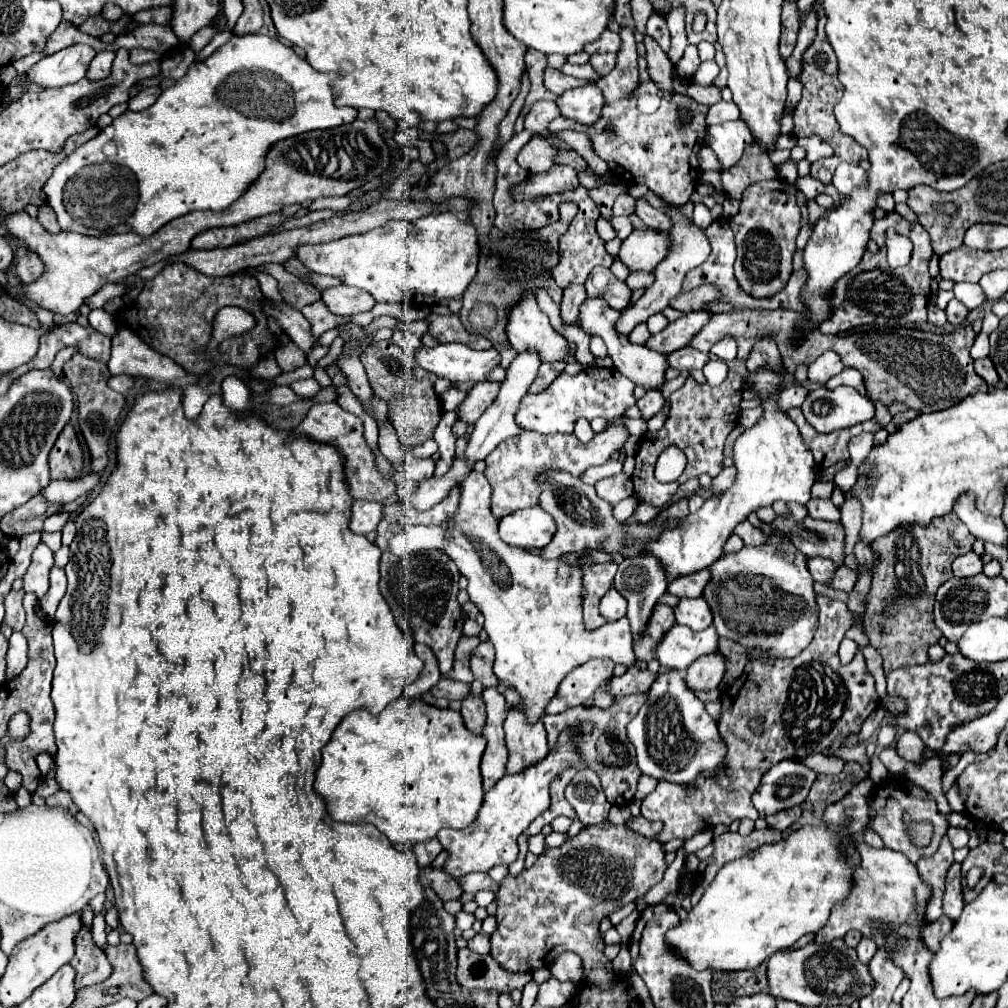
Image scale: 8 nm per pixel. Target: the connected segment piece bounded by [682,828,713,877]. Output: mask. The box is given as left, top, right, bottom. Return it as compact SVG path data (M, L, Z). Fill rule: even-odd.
M705 828L699 832L697 832L690 840L687 840L683 844L683 848L685 851L685 861L684 861L684 869L682 869L682 877L684 877L684 871L687 870L687 856L691 853L695 853L699 849L704 848L713 840L713 832L711 828Z

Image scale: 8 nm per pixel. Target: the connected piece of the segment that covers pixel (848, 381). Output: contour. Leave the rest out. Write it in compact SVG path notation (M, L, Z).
M844 369L842 373L834 375L834 377L832 377L830 381L827 381L825 385L829 389L840 387L840 385L850 385L850 387L854 387L856 391L866 393L866 389L864 389L864 381L862 381L862 375L858 375L856 369Z

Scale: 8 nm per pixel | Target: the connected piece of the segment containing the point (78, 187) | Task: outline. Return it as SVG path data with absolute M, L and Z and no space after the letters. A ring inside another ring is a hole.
M234 35L206 61L194 61L186 75L178 79L176 85L162 91L152 107L140 113L122 113L94 139L76 147L44 185L48 205L56 211L62 231L90 237L128 231L150 237L168 221L190 211L222 211L246 191L258 173L262 173L266 153L276 141L314 129L338 127L356 119L356 109L334 105L332 79L334 75L316 71L278 39L266 35ZM284 107L296 107L286 121Z

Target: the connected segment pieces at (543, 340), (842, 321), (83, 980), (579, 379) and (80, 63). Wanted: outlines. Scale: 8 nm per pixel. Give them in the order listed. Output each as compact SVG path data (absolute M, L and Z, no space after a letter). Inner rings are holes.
M526 293L508 311L506 337L518 353L524 349L538 351L542 363L574 359L572 355L568 355L568 341L552 329L548 317L538 309L536 299L530 293Z
M888 213L884 219L876 219L876 243L880 247L878 255L866 251L860 265L844 275L834 289L832 297L832 317L820 325L822 333L842 333L860 325L890 325L890 327L910 327L926 323L926 305L930 299L930 273L928 261L932 257L932 247L926 229L914 221L902 219L898 213ZM886 229L896 229L900 235L910 235L914 243L912 259L904 269L890 269L886 261Z
M82 923L80 933L76 935L74 945L76 945L76 953L70 965L76 971L76 981L74 981L76 989L92 987L110 977L112 965L108 963L104 951L94 943L92 931L84 923Z
M586 367L578 375L560 373L542 393L528 393L520 401L516 411L516 425L526 431L536 431L542 435L550 433L572 433L576 419L584 417L592 421L594 417L616 419L624 415L626 407L636 405L634 399L634 383L620 375L616 369L600 369L600 367Z
M72 45L54 55L38 61L30 71L28 79L42 87L64 87L80 81L96 51L88 45Z

